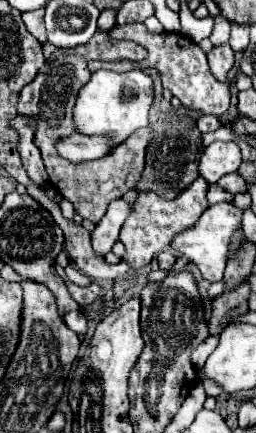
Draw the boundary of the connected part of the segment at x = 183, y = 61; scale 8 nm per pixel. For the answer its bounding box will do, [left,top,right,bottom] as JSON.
[90,23,230,115]

